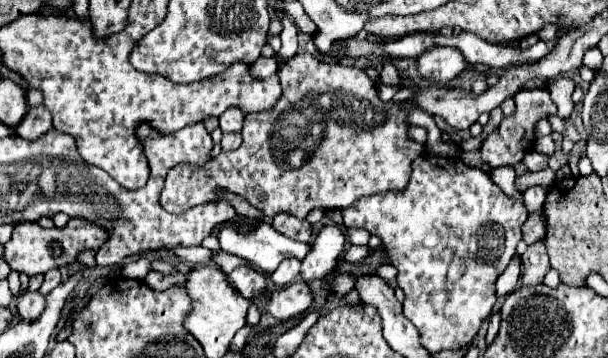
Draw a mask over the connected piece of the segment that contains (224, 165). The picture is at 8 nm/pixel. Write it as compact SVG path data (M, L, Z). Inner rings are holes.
M300 52L278 68L278 78L282 84L282 98L270 110L246 114L242 146L232 152L222 150L204 166L182 164L182 170L172 172L166 180L166 202L172 202L184 212L192 206L214 200L214 190L222 186L244 196L266 216L288 212L298 218L306 218L306 214L314 208L342 210L362 196L402 190L402 186L406 186L410 178L410 164L422 154L422 144L406 136L406 112L396 102L384 104L378 98L374 82L362 68L326 64L308 52Z

